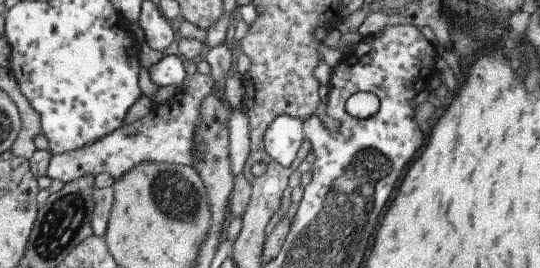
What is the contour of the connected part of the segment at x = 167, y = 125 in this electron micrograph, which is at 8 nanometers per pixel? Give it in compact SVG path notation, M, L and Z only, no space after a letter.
M197 72L191 78L186 76L184 79L187 86L186 95L174 94L169 98L168 104L158 104L153 106L152 109L147 112L143 118L139 118L136 122L131 122L127 126L121 126L113 133L105 136L103 139L72 151L71 153L62 153L59 155L51 155L49 160L49 166L45 170L45 177L50 179L57 179L63 183L69 183L70 181L89 176L93 179L97 174L107 174L113 179L113 181L119 181L126 173L129 173L132 169L140 166L144 163L168 163L169 165L180 165L193 167L196 164L198 158L196 154L196 142L194 141L194 133L196 127L200 124L200 107L201 102L214 92L213 78L210 75L201 75Z

